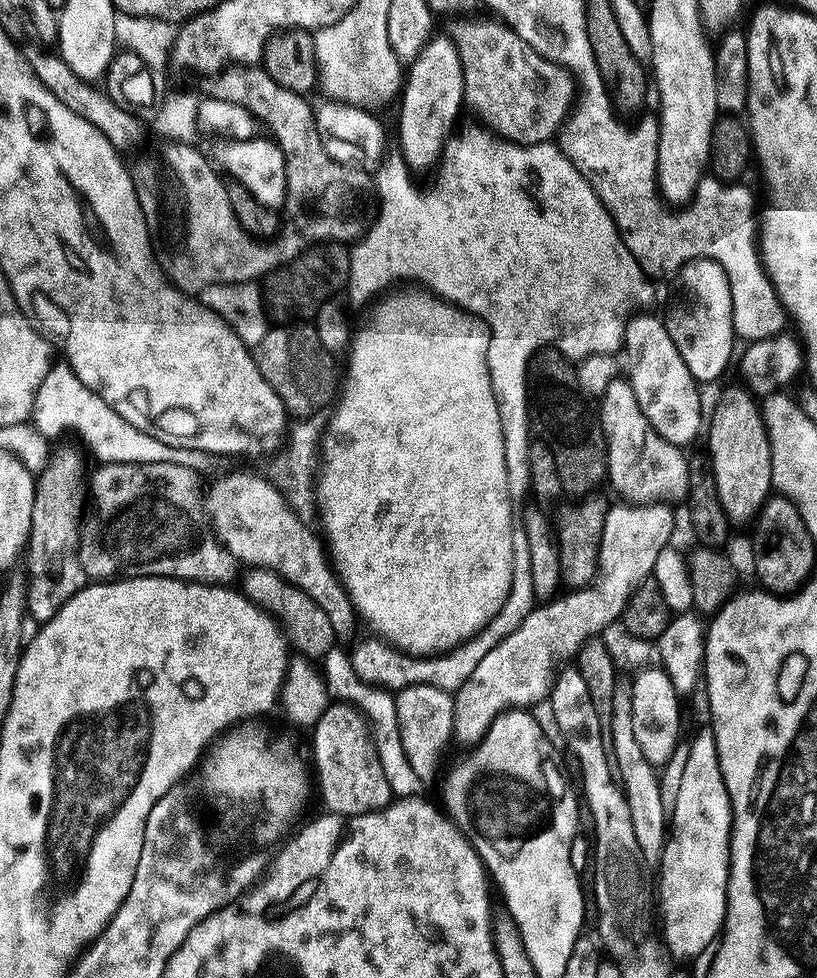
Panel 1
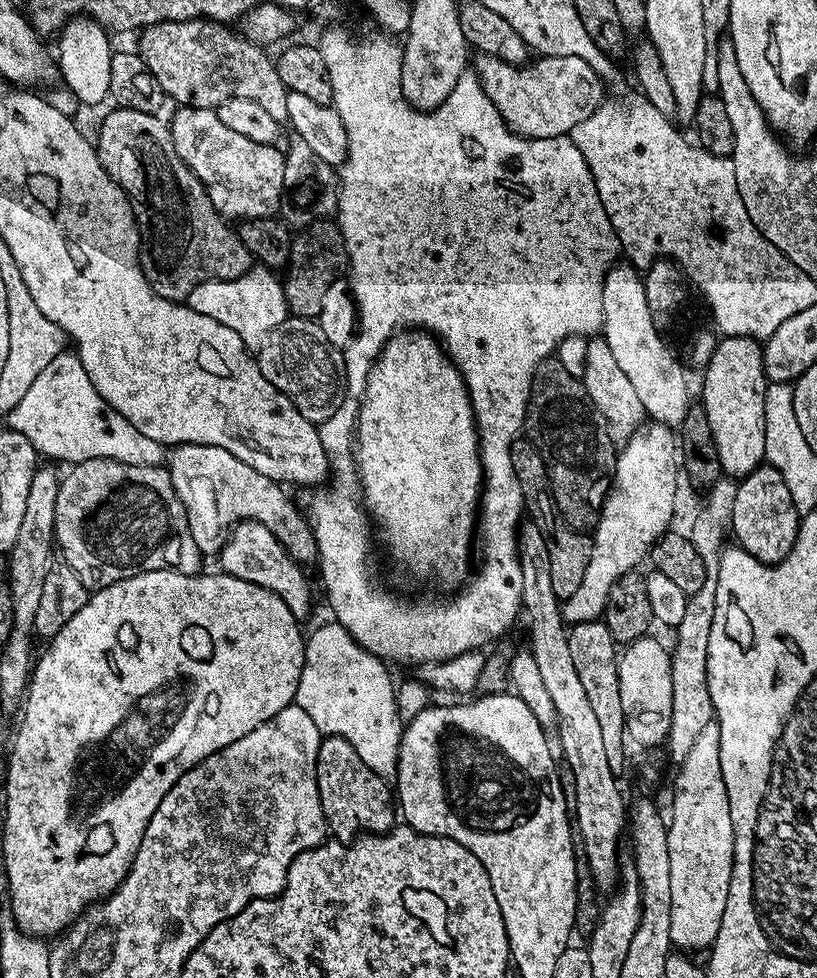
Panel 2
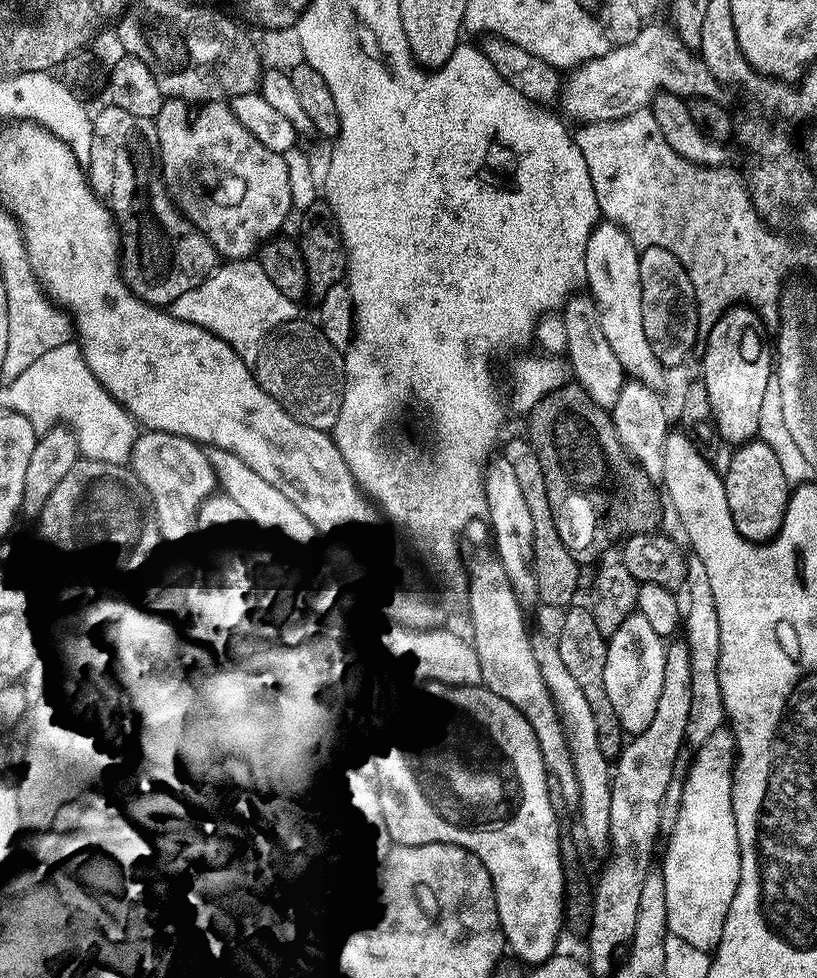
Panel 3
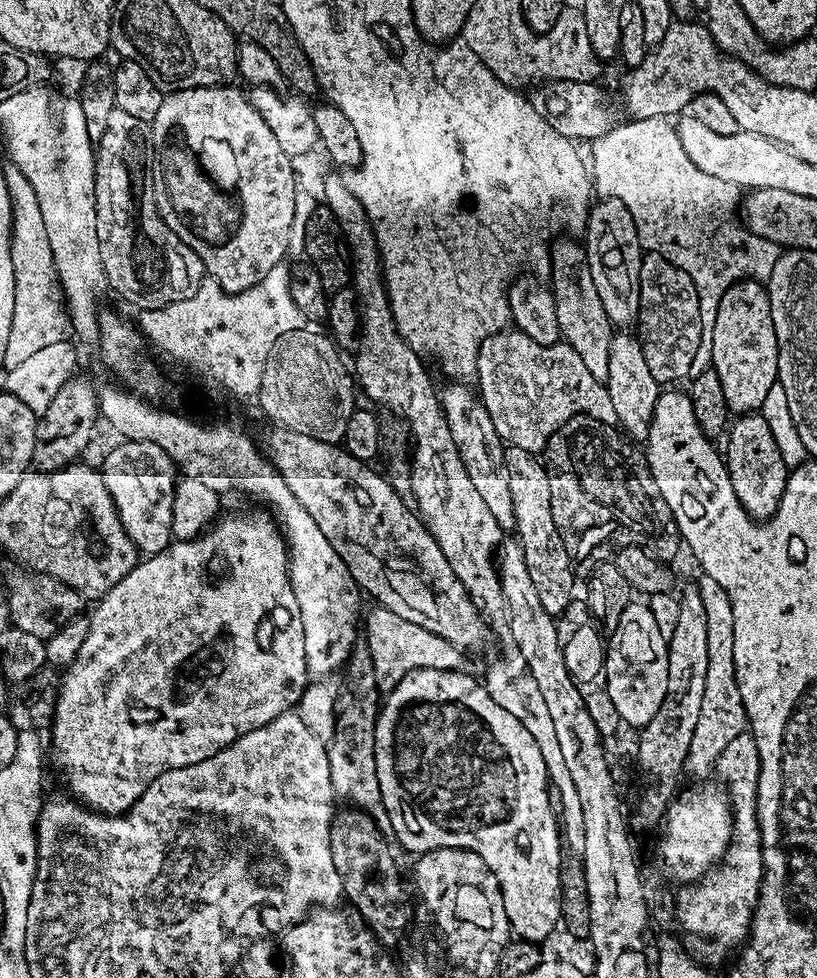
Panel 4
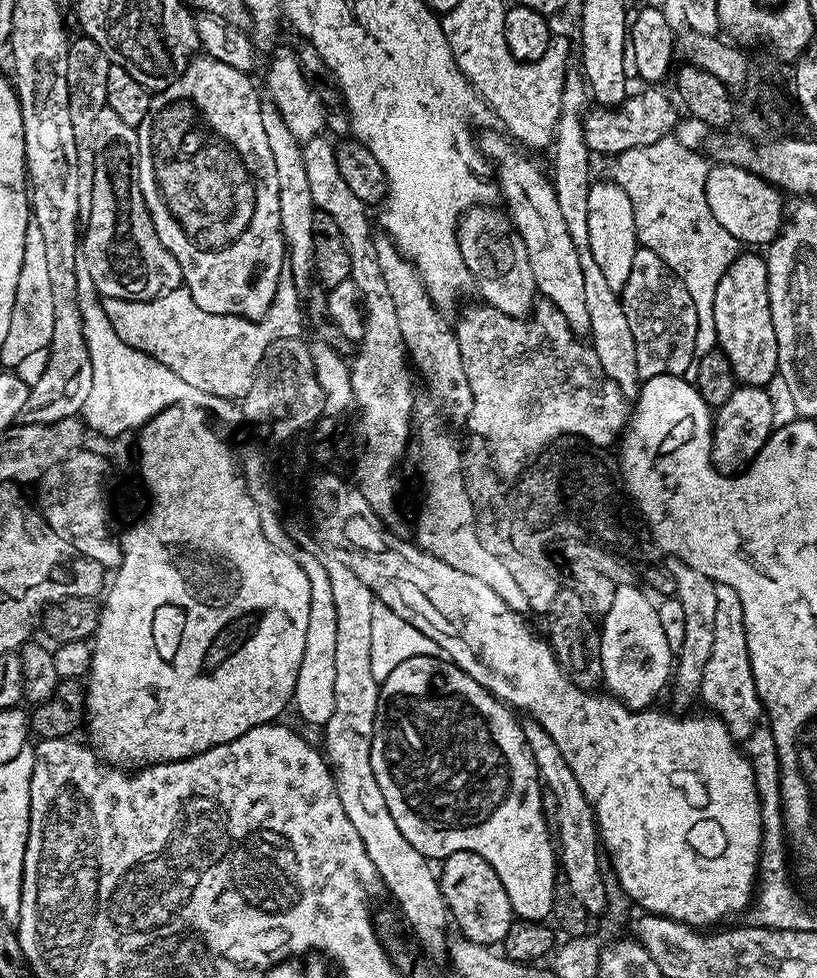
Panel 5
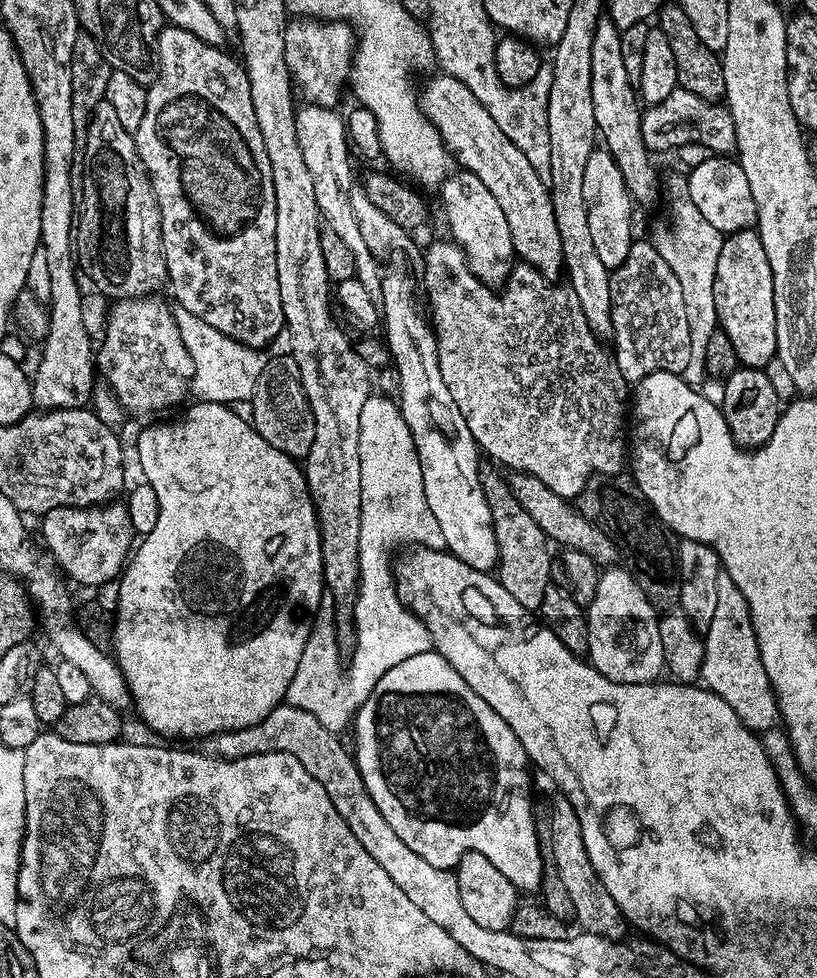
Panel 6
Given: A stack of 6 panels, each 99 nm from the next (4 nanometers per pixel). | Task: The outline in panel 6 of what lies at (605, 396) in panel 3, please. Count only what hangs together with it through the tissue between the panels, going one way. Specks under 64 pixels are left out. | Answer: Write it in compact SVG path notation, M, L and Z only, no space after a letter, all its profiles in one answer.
M437 74L433 80L428 80L418 92L418 103L424 117L432 123L438 130L442 142L448 148L448 155L461 169L472 171L494 194L495 201L502 206L502 211L506 214L507 225L510 226L510 234L513 235L513 250L523 263L532 268L537 268L546 279L556 282L561 279L564 272L564 255L562 254L562 238L558 234L558 222L554 218L554 206L552 205L552 193L544 179L541 178L530 166L530 161L526 159L526 154L514 146L512 137L502 134L498 130L498 122L490 118L490 110L470 94L467 86L462 86L460 77L445 76Z

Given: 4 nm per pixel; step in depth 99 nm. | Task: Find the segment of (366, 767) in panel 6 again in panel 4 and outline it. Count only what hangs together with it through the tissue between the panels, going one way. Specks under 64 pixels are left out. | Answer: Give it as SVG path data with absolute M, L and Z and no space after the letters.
M415 669L406 674L392 692L383 697L380 713L376 715L374 730L374 754L378 770L378 786L382 794L384 808L388 812L387 823L392 824L392 832L400 839L400 844L408 852L423 854L439 848L465 848L467 852L478 854L486 866L498 878L502 898L508 915L508 927L519 939L533 942L544 942L561 923L560 919L560 854L562 851L562 832L558 827L558 816L550 799L550 785L546 762L542 762L542 754L538 746L534 746L534 738L526 731L526 726L514 718L494 698L490 698L488 689L479 679L470 676L467 671L450 671L436 669Z

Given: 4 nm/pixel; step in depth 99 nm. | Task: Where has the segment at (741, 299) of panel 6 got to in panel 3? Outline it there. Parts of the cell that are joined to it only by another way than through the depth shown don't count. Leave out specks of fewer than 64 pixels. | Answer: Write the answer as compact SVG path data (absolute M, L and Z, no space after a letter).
M733 306L707 330L702 379L712 407L711 419L719 437L733 446L748 443L760 431L760 415L766 403L768 379L774 376L774 348L764 337L759 311Z

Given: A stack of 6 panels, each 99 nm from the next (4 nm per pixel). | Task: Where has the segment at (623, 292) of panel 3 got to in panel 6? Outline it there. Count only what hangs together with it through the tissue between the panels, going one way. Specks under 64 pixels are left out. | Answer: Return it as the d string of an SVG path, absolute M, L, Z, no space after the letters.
M593 150L590 154L590 162L586 162L586 174L582 178L582 194L588 203L590 239L594 242L594 251L602 261L602 266L606 266L609 270L622 266L634 242L634 235L632 236L634 201L622 178L622 170L618 170L618 162L614 162L614 158L606 150Z

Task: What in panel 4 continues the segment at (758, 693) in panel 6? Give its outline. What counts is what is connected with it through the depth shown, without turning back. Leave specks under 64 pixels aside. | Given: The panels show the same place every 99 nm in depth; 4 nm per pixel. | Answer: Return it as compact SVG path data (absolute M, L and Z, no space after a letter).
M701 575L698 587L707 619L706 690L702 694L702 711L698 713L698 726L694 726L692 752L709 752L712 758L719 756L738 734L748 728L746 706L742 706L742 690L738 690L738 678L734 670L734 606L730 606L728 592L714 582L714 578Z

